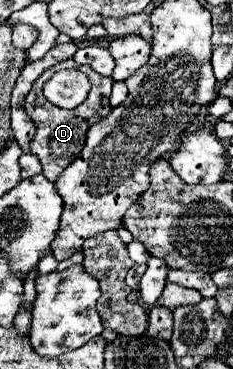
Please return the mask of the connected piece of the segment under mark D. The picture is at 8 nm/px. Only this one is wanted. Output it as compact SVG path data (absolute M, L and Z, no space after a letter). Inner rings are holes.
M65 60L61 64L55 64L53 68L45 70L31 86L27 98L25 98L25 112L27 116L33 120L35 124L35 136L31 138L31 152L41 160L41 166L43 166L43 176L49 180L49 182L55 182L57 176L81 154L81 148L85 144L85 138L87 138L87 130L97 124L99 120L103 120L109 112L111 112L111 104L109 104L109 94L111 94L111 84L113 84L113 78L107 78L107 76L99 76L97 72L93 72L89 66L77 66L73 60ZM61 68L79 68L81 72L85 72L89 78L91 78L91 92L85 100L85 104L77 106L75 110L63 110L63 108L55 108L51 102L45 100L43 96L43 82L49 80L49 76L53 76L55 72L59 72Z

